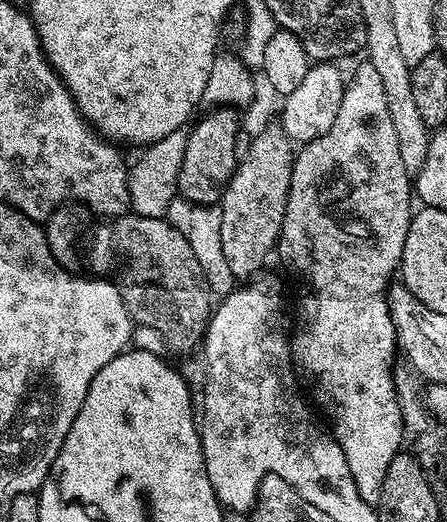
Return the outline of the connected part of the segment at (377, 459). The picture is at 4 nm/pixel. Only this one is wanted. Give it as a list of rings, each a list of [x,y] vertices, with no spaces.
[[[362,61],[362,64],[346,79],[344,97],[340,101],[340,113],[336,113],[336,125],[332,125],[332,129],[328,129],[328,133],[305,144],[294,156],[292,181],[282,222],[282,232],[278,234],[276,255],[279,255],[294,270],[294,275],[298,278],[299,285],[302,286],[298,291],[298,320],[295,323],[293,320],[292,323],[290,358],[294,360],[297,374],[301,376],[304,383],[304,378],[306,378],[306,383],[310,386],[315,401],[326,410],[326,415],[330,418],[331,425],[329,424],[329,426],[332,428],[332,434],[340,445],[340,449],[344,449],[344,461],[348,461],[348,470],[352,473],[352,481],[356,481],[356,489],[359,490],[360,497],[364,497],[364,501],[368,501],[372,505],[376,505],[380,501],[384,473],[388,473],[388,465],[392,465],[392,461],[400,454],[401,447],[398,446],[404,443],[400,405],[397,403],[394,388],[394,366],[392,367],[392,355],[394,351],[396,353],[398,347],[398,333],[394,328],[386,296],[402,262],[404,237],[408,237],[408,225],[412,218],[410,195],[412,199],[412,175],[400,157],[400,144],[396,142],[396,129],[392,126],[392,113],[388,113],[388,96],[384,93],[383,81],[376,65],[372,65],[369,61]]]

